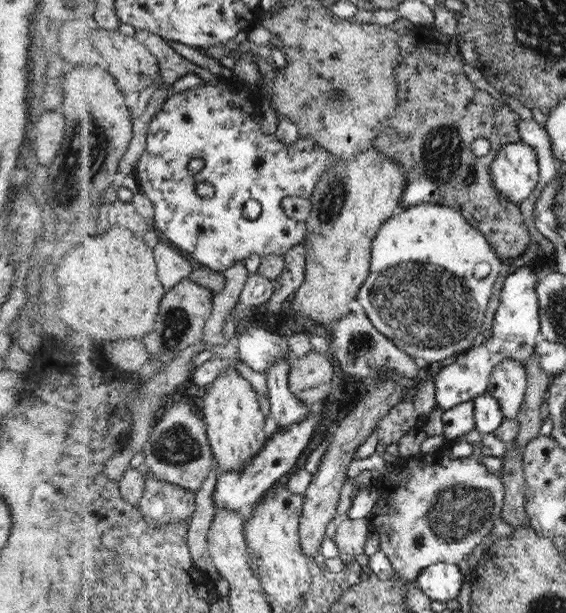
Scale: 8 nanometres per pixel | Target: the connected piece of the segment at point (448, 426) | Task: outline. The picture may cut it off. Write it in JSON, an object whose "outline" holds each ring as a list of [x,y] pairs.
{"outline":[[[473,401],[457,404],[455,407],[444,411],[442,422],[444,423],[444,440],[448,445],[460,442],[462,436],[466,436],[475,428],[475,405]]]}

